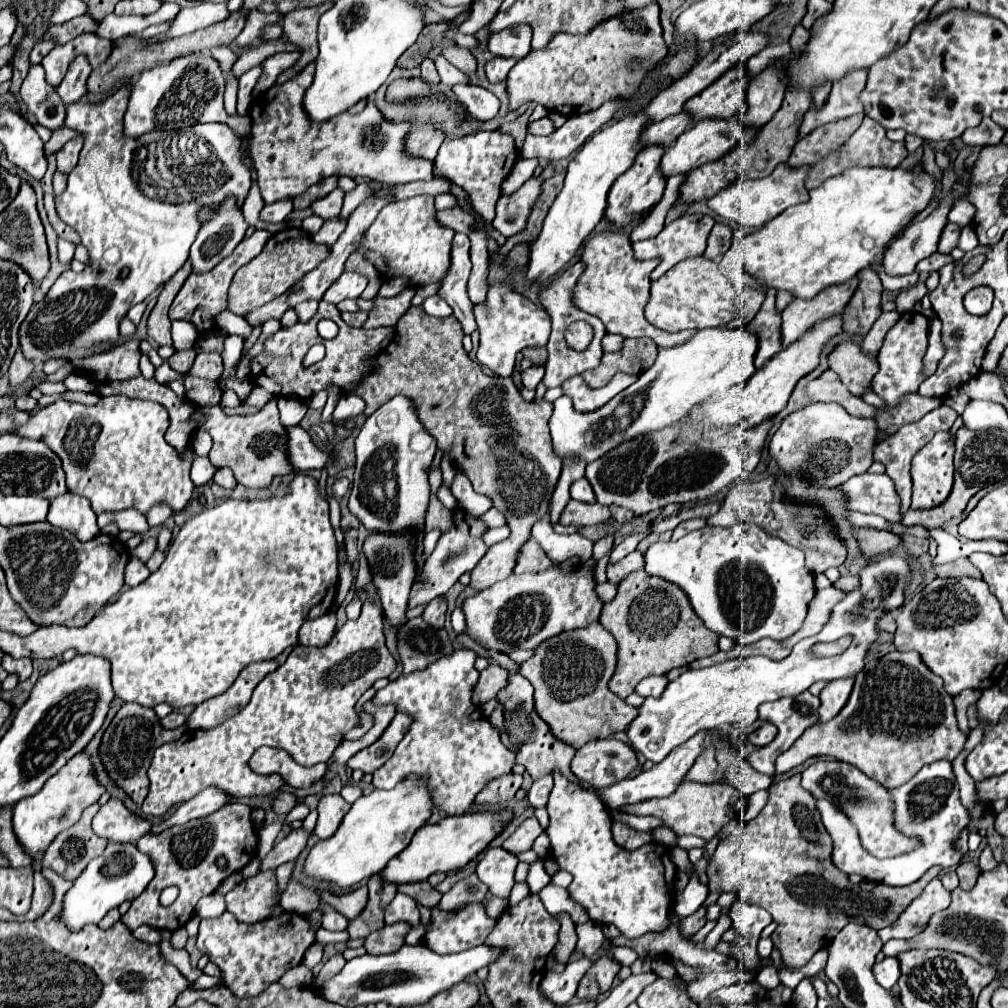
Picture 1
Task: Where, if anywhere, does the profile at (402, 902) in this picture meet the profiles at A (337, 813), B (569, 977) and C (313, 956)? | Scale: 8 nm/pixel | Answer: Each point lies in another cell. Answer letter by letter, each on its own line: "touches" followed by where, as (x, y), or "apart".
A: apart
B: apart
C: apart

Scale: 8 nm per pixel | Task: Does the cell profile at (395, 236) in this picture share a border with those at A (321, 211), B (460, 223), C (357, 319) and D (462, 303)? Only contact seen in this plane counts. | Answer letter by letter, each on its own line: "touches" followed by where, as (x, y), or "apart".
A: apart
B: touches (440, 225)
C: apart
D: touches (450, 257)

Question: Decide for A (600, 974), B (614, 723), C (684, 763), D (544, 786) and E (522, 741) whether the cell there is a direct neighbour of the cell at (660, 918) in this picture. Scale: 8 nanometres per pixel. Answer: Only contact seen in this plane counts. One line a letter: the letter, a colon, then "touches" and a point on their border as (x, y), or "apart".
A: apart
B: apart
C: touches (596, 794)
D: touches (551, 789)
E: touches (564, 775)

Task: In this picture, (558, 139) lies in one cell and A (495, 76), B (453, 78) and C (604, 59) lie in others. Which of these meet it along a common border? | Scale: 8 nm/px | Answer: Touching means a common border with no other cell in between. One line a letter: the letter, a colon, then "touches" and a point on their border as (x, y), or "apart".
A: apart
B: apart
C: touches (599, 106)

